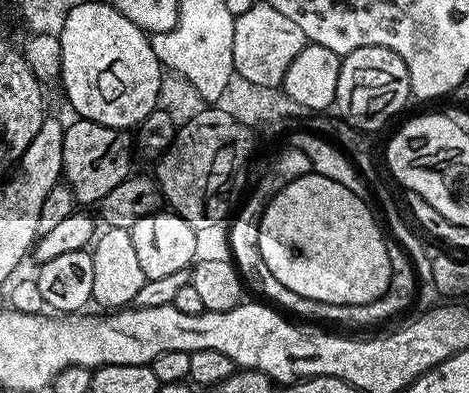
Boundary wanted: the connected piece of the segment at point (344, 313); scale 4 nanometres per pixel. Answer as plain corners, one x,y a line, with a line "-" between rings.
259,189
252,190
250,196
246,199
246,204
242,207
242,212
235,217
234,223
229,224
230,233
230,254
232,262
242,275
243,284
255,291
255,296
265,297
271,304
285,309
291,316
303,315
306,319
319,319
319,324
330,325
326,323
343,323
346,327
370,327
373,323
382,323
385,319
390,319
393,315
398,315
401,311
406,311
410,307
410,302
414,299
414,290
417,289
418,283
414,280
416,276
416,267
409,255
406,254
402,244
397,239
387,238
386,248
390,258
390,284
388,289
376,301
368,301
368,305
332,305
324,301
312,301
292,293
264,265
258,253
258,220
262,218
262,212
266,210
267,201

